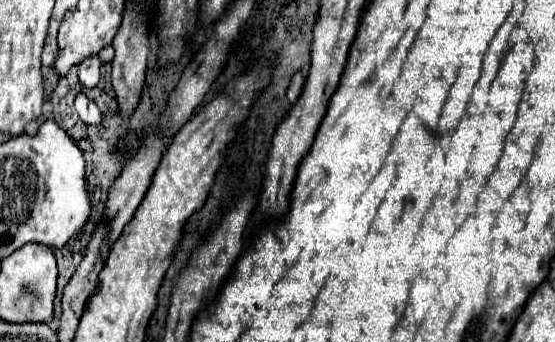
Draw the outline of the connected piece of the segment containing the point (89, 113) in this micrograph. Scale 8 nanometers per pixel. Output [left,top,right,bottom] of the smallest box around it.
[75,92,101,124]

